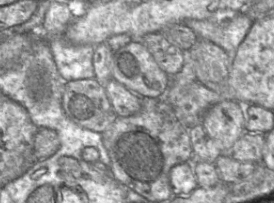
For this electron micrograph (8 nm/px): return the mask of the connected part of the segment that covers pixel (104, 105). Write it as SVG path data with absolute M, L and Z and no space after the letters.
M95 78L65 82L62 107L72 121L99 133L118 117L104 86Z

